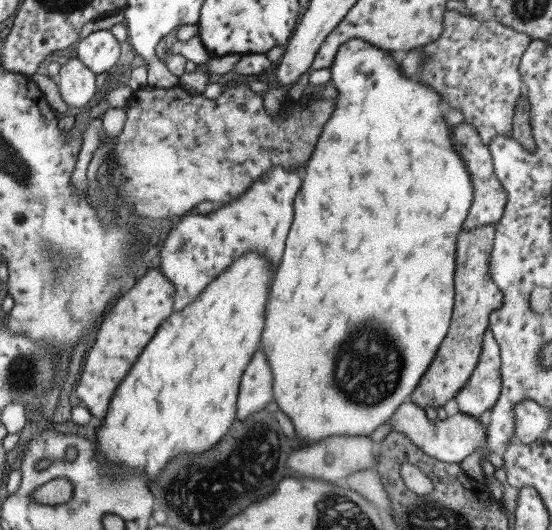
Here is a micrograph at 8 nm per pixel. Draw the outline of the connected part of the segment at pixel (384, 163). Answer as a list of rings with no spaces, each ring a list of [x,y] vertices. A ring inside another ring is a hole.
[[[351,38],[339,47],[330,70],[330,83],[339,92],[335,109],[303,167],[302,185],[295,197],[294,218],[286,238],[285,252],[276,268],[267,298],[260,347],[273,372],[273,401],[289,415],[297,436],[303,438],[301,442],[309,443],[333,435],[368,436],[381,424],[387,423],[399,405],[411,398],[450,327],[455,302],[457,238],[475,196],[467,165],[452,142],[452,127],[443,116],[441,93],[431,85],[406,78],[391,51],[375,47],[361,38]]]

